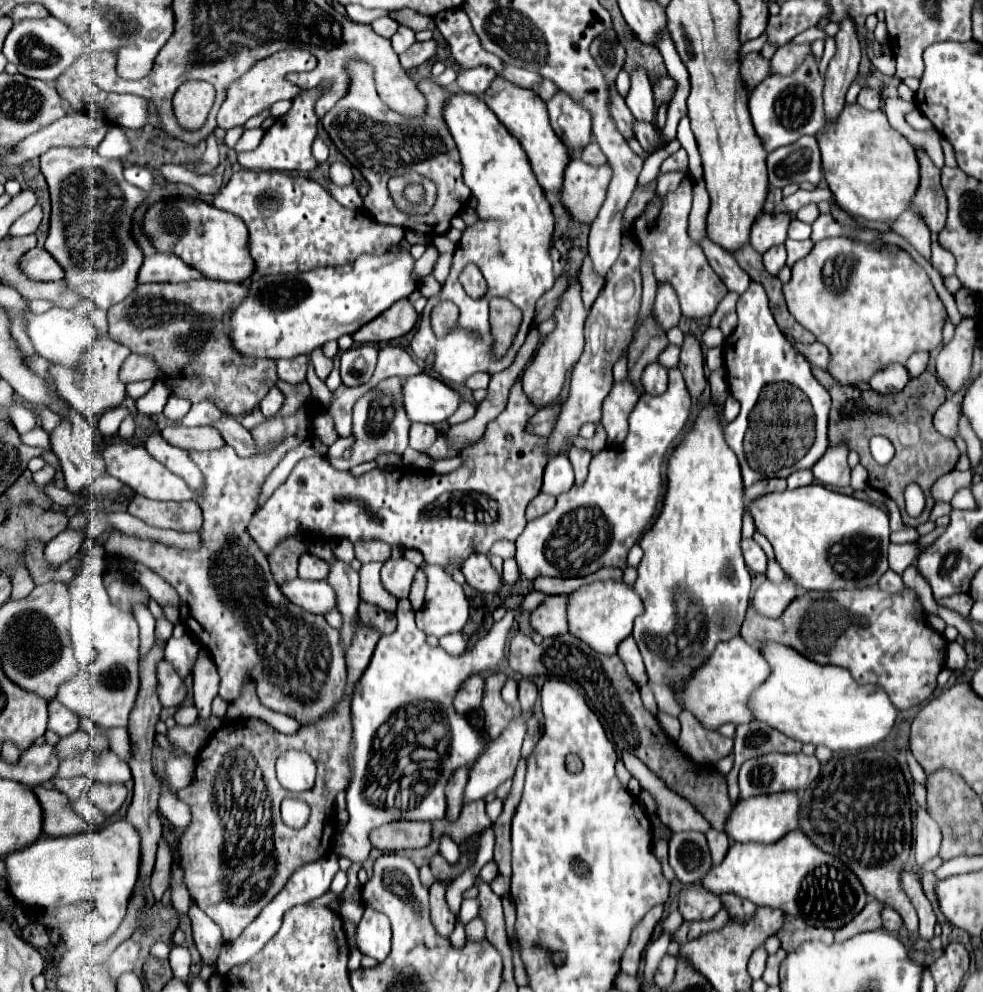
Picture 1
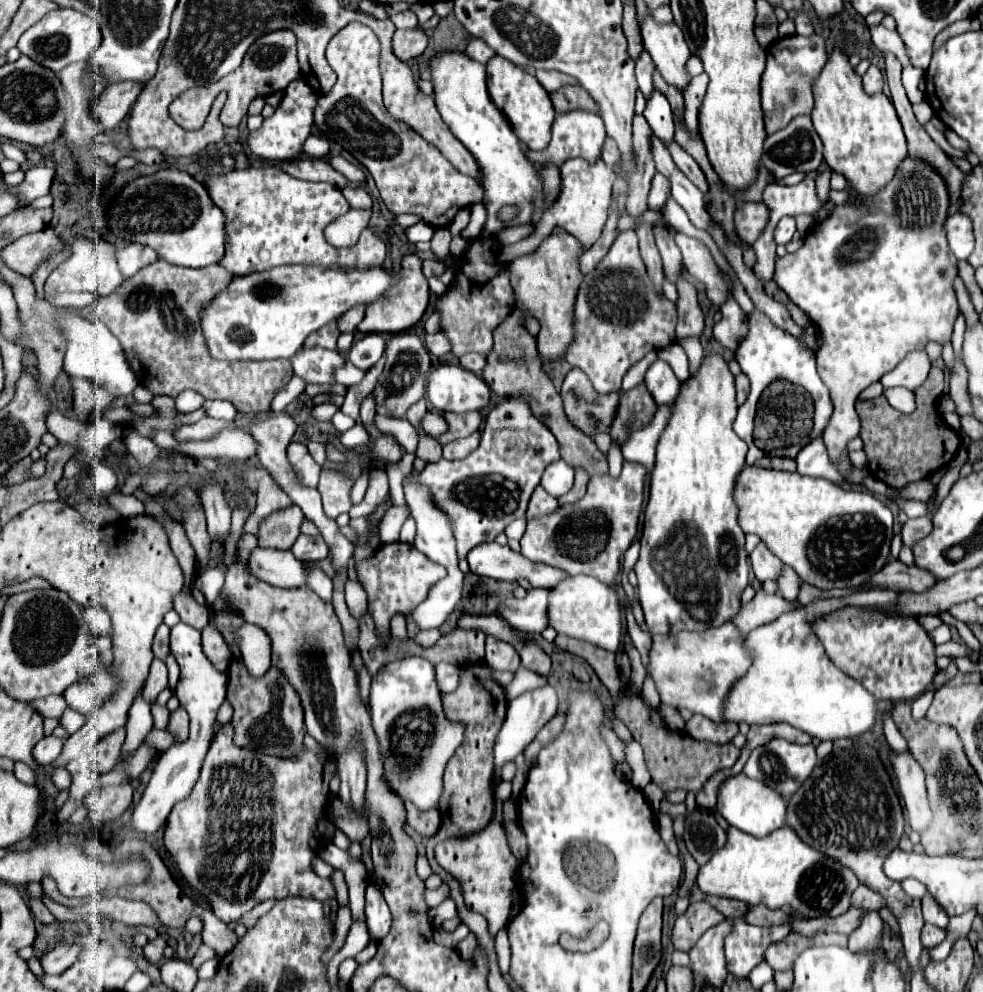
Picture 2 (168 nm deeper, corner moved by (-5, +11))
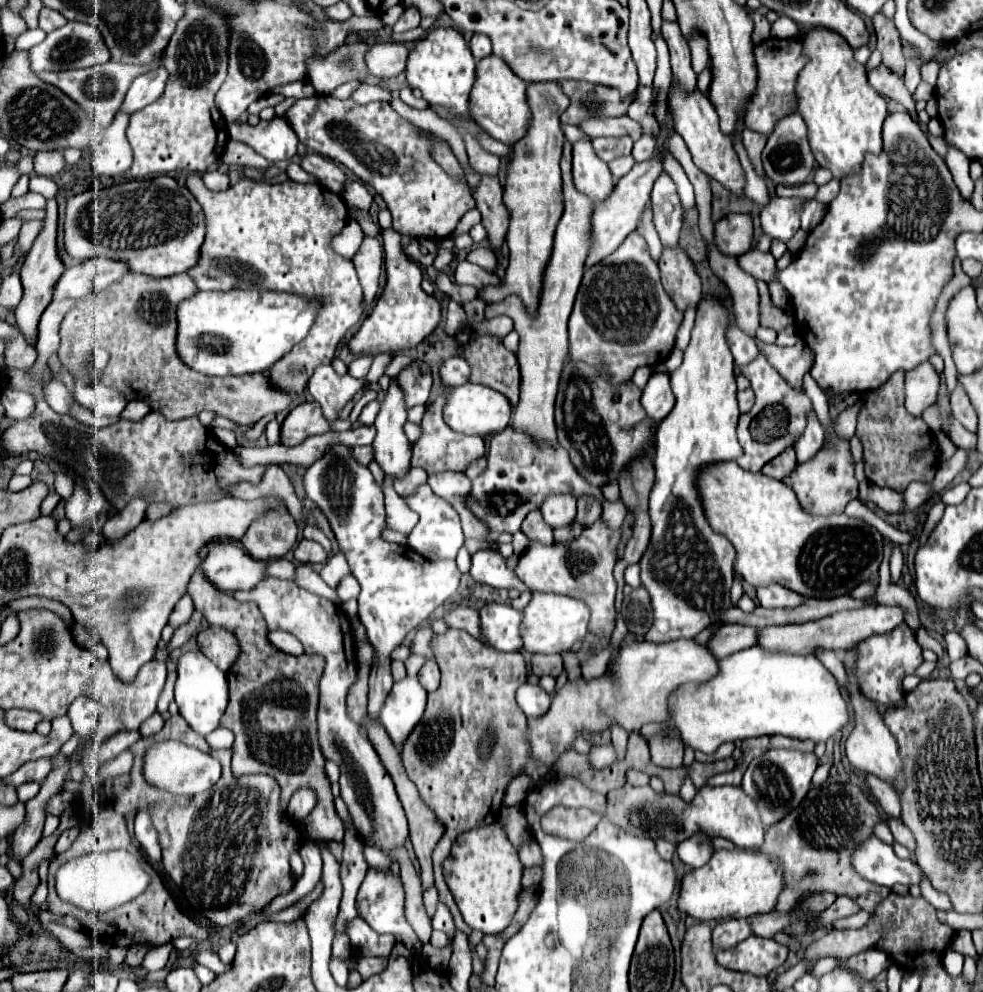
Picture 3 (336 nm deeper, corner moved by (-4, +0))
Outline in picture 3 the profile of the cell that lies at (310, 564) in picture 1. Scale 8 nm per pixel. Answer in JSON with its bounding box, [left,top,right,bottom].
[294,538,328,564]

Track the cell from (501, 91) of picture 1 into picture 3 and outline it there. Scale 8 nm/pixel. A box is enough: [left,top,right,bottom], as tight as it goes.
[468,54,530,144]

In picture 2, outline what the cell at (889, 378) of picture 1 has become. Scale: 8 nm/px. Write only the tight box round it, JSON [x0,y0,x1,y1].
[881,351,931,389]

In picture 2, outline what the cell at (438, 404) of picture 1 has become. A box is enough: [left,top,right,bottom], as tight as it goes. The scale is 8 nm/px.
[425,365,489,413]

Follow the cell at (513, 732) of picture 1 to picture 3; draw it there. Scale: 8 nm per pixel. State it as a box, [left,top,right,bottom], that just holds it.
[516,684,550,718]

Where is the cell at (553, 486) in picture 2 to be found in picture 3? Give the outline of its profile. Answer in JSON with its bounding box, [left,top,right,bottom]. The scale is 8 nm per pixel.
[540,494,576,528]

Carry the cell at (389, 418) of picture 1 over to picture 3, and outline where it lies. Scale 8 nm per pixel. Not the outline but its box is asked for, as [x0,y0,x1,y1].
[398,360,432,408]

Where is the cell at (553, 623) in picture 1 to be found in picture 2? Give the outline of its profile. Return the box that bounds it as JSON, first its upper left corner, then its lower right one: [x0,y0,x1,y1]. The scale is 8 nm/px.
[499,589,549,633]

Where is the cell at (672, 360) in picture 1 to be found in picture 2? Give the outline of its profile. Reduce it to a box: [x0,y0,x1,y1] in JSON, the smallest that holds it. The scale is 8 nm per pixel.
[565,231,675,395]

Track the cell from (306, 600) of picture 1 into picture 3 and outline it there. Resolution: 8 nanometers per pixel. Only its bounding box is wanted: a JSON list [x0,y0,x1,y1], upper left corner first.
[200,542,266,592]

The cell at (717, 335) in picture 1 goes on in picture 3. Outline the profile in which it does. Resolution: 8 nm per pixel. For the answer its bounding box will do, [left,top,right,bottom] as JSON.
[640,296,742,642]

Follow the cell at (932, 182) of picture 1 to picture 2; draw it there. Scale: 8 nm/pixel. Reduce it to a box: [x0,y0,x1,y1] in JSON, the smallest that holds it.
[885,53,965,203]

